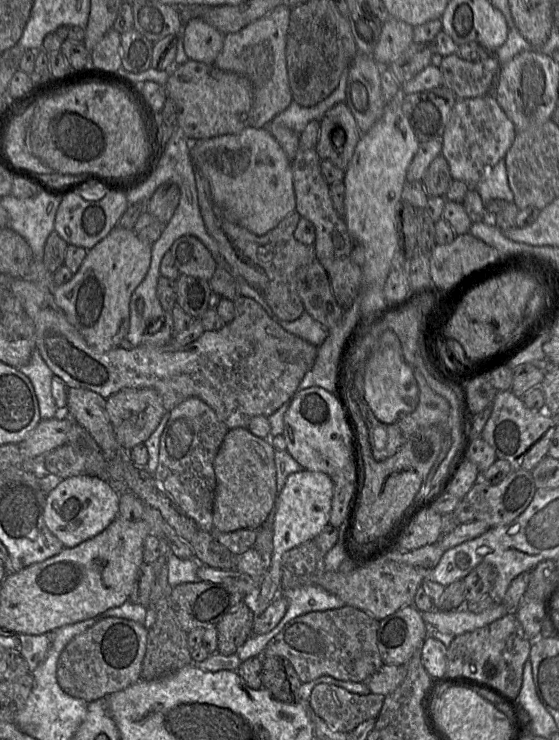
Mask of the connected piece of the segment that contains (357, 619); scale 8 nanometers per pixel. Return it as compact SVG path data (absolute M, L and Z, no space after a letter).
M351 606L309 612L290 622L266 645L262 657L286 658L295 669L301 683L321 676L337 680L366 682L383 665L377 641L380 621Z

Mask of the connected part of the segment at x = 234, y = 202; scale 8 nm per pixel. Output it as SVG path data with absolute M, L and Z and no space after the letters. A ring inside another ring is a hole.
M247 126L239 133L190 142L190 158L207 178L220 215L261 236L274 229L289 213L296 211L291 161L266 127Z

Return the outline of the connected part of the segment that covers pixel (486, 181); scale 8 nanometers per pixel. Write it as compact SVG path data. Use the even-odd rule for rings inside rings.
M501 159L473 188L480 194L485 207L486 203L493 199L513 202L514 195L508 183L505 159Z

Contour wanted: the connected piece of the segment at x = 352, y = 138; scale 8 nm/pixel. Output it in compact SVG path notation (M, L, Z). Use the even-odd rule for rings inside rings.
M345 102L330 108L320 120L316 152L322 160L328 160L346 170L362 136L357 122Z

